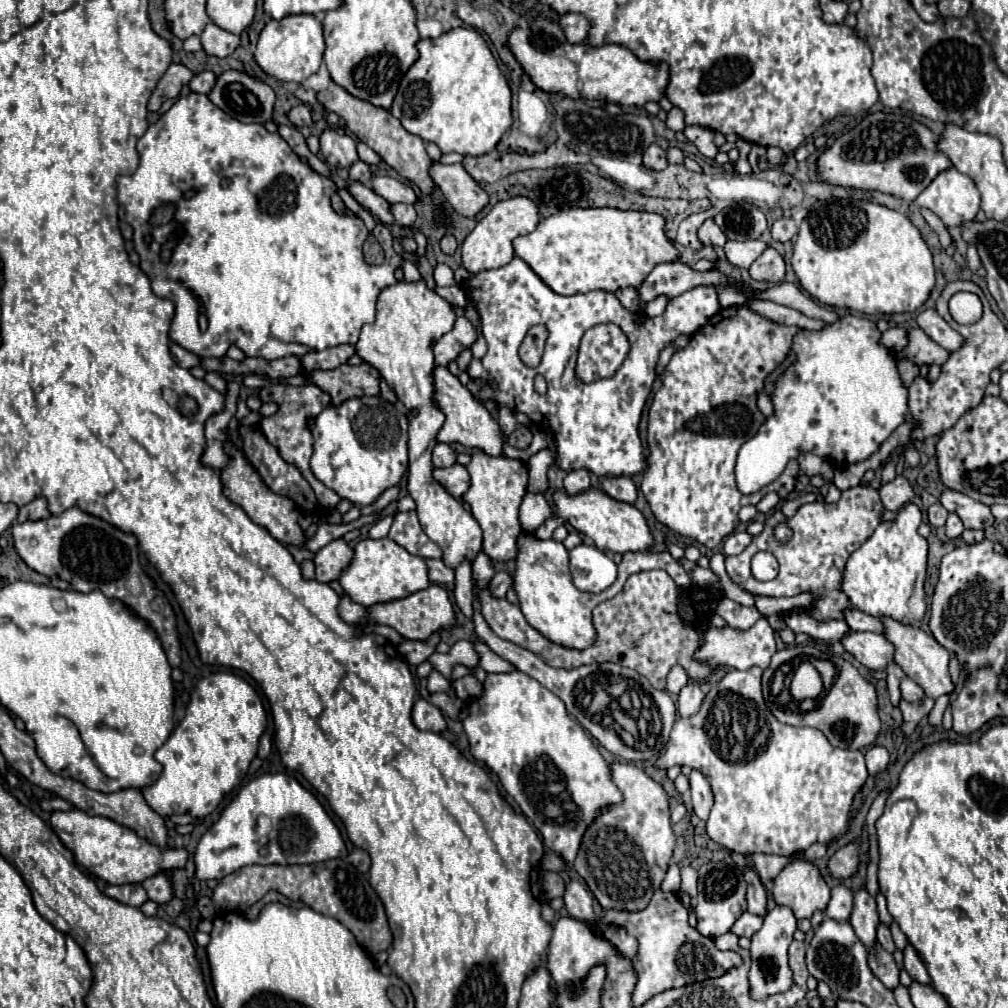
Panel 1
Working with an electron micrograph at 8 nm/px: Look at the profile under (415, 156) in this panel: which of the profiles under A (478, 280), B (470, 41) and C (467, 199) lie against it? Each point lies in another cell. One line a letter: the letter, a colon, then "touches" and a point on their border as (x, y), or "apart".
A: apart
B: touches (405, 128)
C: touches (430, 176)

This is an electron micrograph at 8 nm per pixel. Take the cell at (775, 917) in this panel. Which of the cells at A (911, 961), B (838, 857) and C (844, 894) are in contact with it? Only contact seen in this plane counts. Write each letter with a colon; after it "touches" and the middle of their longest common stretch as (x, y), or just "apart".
A: apart
B: apart
C: apart

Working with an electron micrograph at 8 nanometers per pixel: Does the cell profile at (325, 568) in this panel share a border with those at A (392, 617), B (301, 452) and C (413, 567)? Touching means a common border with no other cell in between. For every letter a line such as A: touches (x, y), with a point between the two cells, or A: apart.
A: apart
B: apart
C: touches (348, 563)

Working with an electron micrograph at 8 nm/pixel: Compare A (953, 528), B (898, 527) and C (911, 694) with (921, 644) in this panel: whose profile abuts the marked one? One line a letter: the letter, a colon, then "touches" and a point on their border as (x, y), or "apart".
A: apart
B: touches (898, 620)
C: touches (917, 684)

